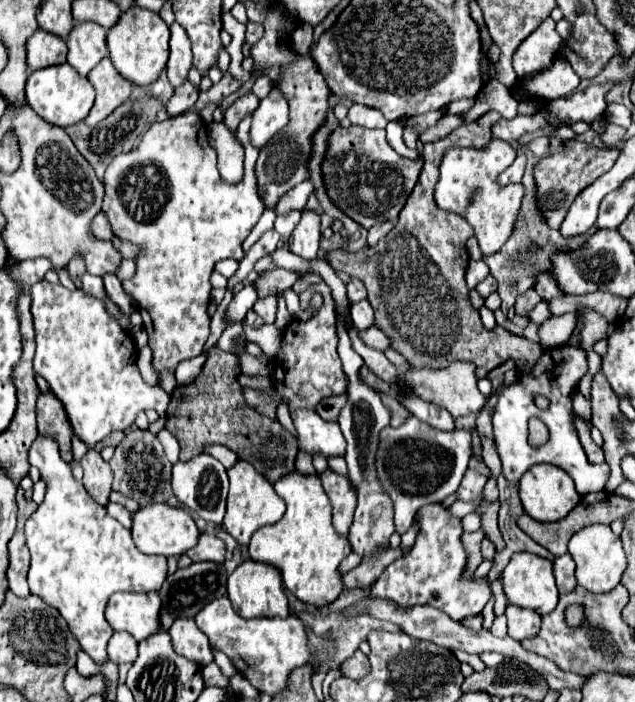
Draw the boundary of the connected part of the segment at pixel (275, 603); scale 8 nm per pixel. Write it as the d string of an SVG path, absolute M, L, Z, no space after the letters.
M254 560L242 562L228 576L228 598L232 602L232 608L244 618L256 618L256 616L288 618L290 616L288 596L284 594L284 588L282 588L282 576L270 564L262 564L262 562L254 562Z

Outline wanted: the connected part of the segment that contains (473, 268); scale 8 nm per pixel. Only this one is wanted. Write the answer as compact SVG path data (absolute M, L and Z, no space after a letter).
M470 260L468 268L466 268L466 284L468 288L476 288L476 284L480 284L484 278L488 276L488 266L482 260Z

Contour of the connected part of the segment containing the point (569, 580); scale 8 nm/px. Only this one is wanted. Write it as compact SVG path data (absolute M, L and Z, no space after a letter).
M564 554L554 560L554 576L556 576L556 586L560 594L568 594L576 588L574 560L570 558L570 554Z

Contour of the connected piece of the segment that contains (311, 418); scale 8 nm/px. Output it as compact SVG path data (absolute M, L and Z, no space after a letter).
M294 410L290 416L302 452L308 452L310 456L322 454L328 460L334 456L344 456L346 440L338 422L322 420L316 410Z

